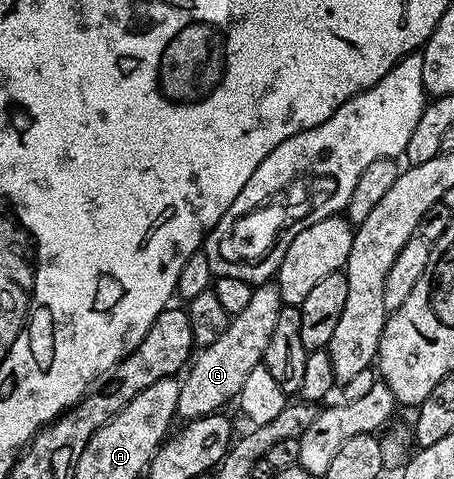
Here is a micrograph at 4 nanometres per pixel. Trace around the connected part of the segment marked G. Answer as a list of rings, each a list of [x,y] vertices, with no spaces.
[[[265,281],[259,284],[253,290],[246,309],[229,318],[226,333],[222,333],[222,337],[218,337],[214,345],[201,347],[195,352],[178,393],[176,413],[181,420],[191,421],[217,414],[223,408],[220,407],[223,403],[228,403],[231,399],[233,402],[239,396],[250,369],[263,364],[266,345],[270,345],[270,337],[274,337],[274,325],[278,325],[281,306],[280,291],[275,282]]]

